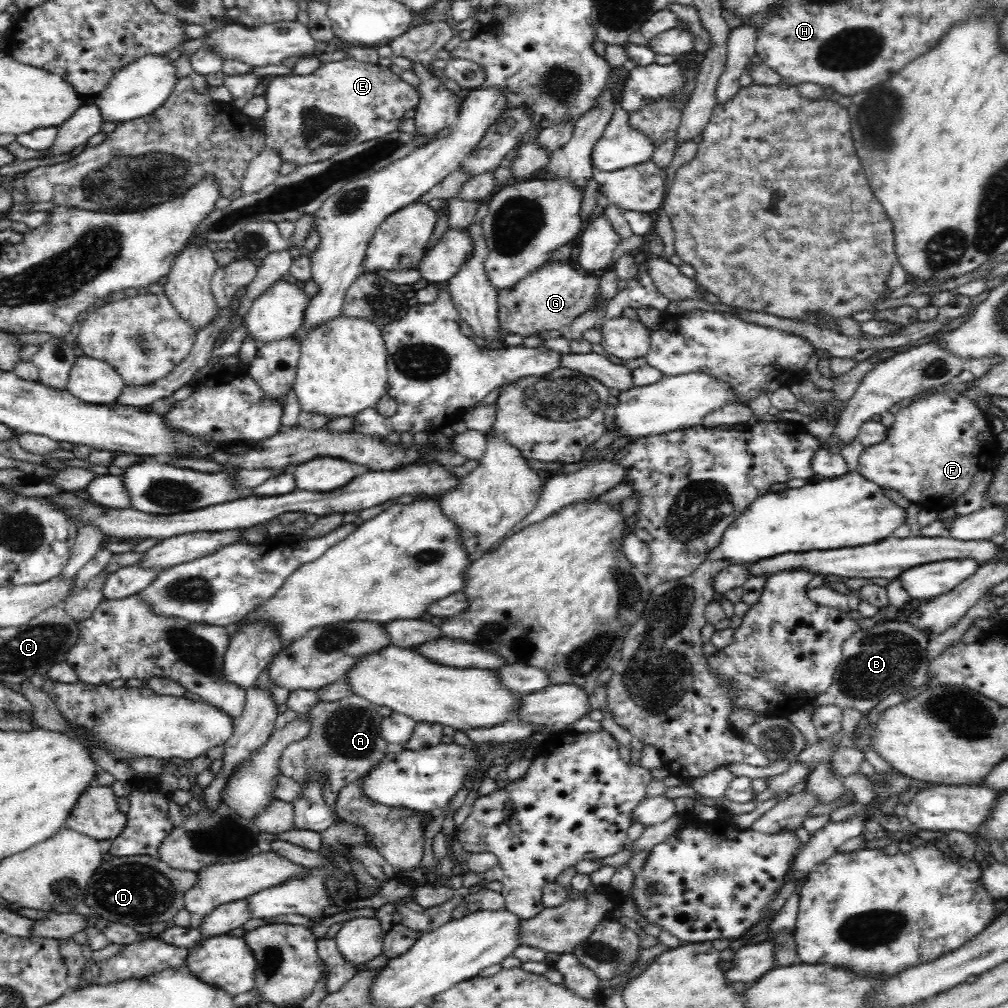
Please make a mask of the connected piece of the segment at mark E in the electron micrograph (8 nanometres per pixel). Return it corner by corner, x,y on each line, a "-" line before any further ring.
352,58
320,63
308,76
276,75
266,80
266,87
264,99
268,110
262,116
265,120
262,126
265,146
275,150
283,162
297,167
328,160
349,146
397,131
403,119
413,114
419,105
417,90
400,75
392,73
390,67
366,64

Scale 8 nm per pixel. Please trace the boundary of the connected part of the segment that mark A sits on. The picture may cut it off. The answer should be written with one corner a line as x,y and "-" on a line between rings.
354,694
346,696
346,698
340,698
336,702
320,701
310,712
305,713
304,717
308,717
307,722
310,725
310,732
293,744
290,744
281,754
280,760
280,772
288,778
294,780
306,780
308,778
308,772
324,772
327,775
327,782
323,784
323,797
333,810
333,818
340,822
340,814
335,806
335,800
340,792
341,788
344,788
347,784
352,784
352,781
359,779
363,774
366,774
372,767
377,765
388,750
388,744
384,741
381,735
381,722
382,716
378,714
375,706
370,705
368,700
356,696

